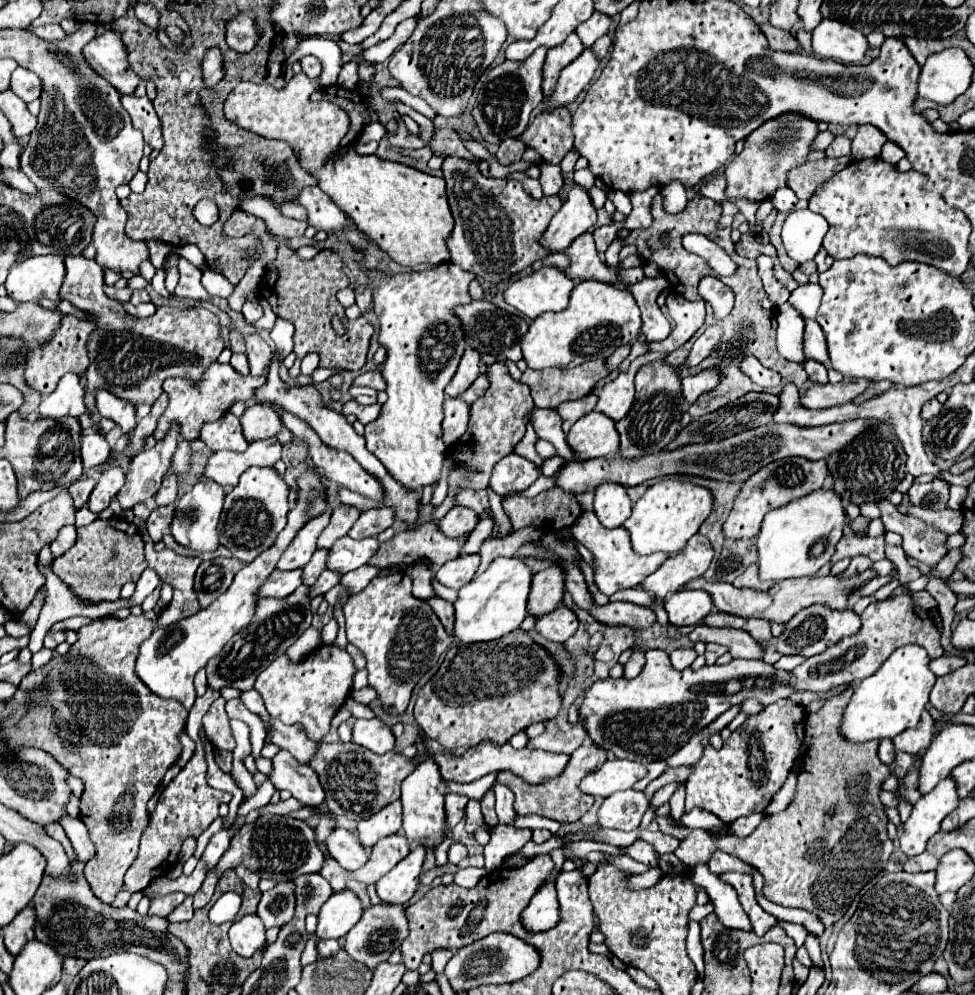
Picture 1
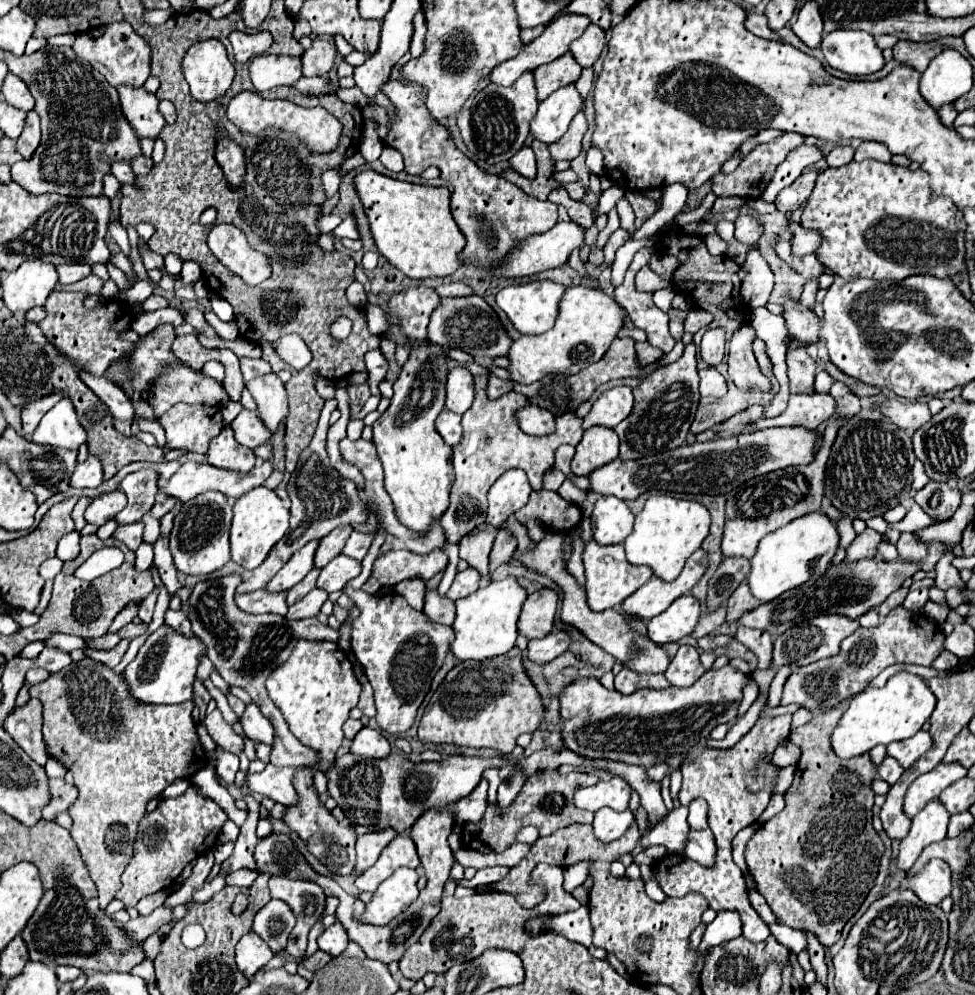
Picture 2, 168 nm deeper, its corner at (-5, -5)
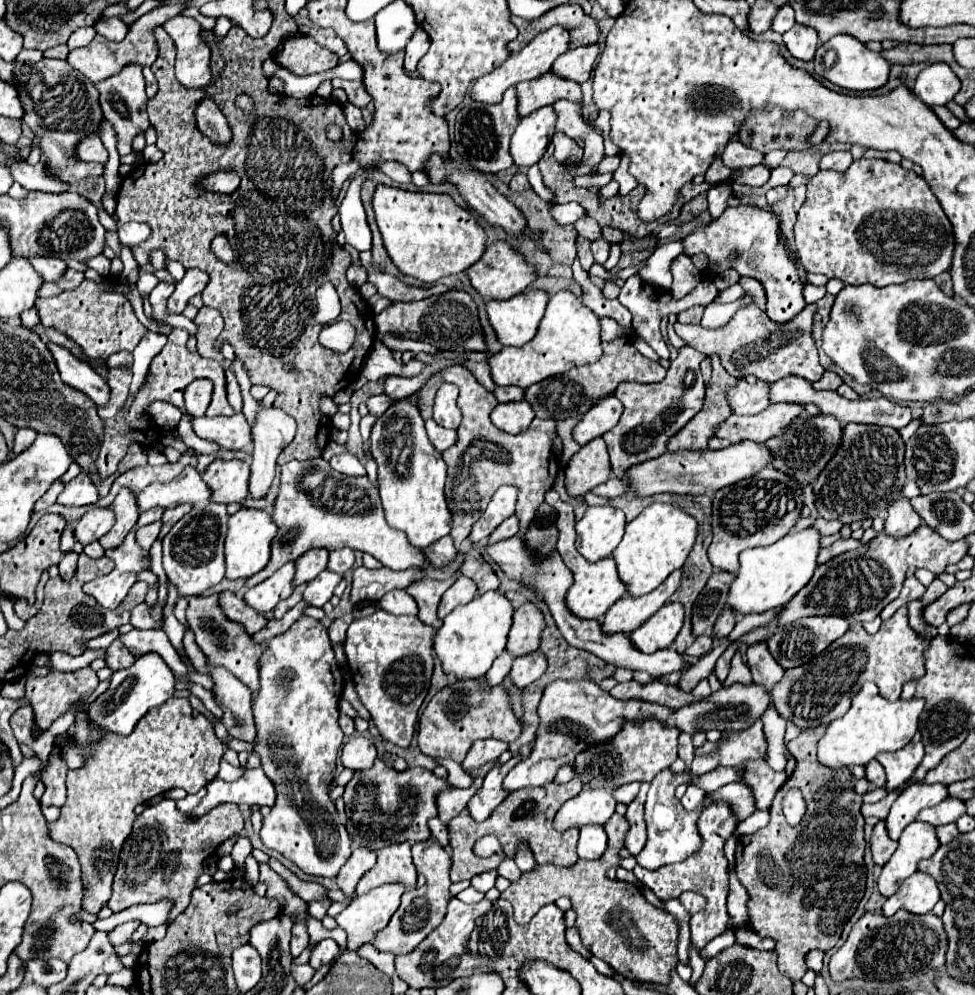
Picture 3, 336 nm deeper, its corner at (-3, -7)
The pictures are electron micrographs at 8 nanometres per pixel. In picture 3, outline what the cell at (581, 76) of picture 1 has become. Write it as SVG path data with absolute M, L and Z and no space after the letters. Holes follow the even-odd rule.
M544 106L542 110L534 110L520 120L516 132L512 134L510 154L516 166L532 166L536 164L550 144L556 132L556 110L552 106Z

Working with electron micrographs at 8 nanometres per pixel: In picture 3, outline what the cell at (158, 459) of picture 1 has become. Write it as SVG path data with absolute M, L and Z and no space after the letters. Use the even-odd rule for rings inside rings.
M122 488L120 494L116 496L112 508L116 512L116 524L112 526L112 530L100 538L100 544L104 548L114 548L122 542L122 538L126 538L126 534L134 528L140 510L138 510L138 502L134 502L136 492L130 488Z

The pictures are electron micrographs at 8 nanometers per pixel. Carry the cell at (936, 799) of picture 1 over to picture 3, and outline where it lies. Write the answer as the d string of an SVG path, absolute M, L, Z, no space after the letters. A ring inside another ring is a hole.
M914 820L908 824L898 840L898 850L884 864L878 878L878 890L884 896L892 896L900 882L916 872L916 866L922 858L932 856L938 850L940 842L936 836L936 826L926 826L926 822Z

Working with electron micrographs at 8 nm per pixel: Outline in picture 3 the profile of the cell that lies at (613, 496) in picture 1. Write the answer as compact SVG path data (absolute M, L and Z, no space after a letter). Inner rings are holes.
M610 504L588 506L584 518L576 524L576 546L580 554L590 562L610 556L622 540L624 526L626 518L622 510Z

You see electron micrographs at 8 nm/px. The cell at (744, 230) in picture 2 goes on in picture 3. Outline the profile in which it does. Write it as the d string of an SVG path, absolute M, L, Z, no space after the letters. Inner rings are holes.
M736 206L736 208L726 208L724 214L718 220L712 220L708 226L698 228L696 232L688 234L682 238L686 254L705 254L709 260L710 268L715 272L724 272L726 268L738 270L740 276L752 276L758 278L768 296L768 316L778 322L790 322L794 316L798 316L806 302L802 296L802 280L798 276L798 270L788 258L788 252L778 240L778 230L780 222L778 216L772 210L762 210L754 206ZM738 252L740 258L730 264L730 254Z

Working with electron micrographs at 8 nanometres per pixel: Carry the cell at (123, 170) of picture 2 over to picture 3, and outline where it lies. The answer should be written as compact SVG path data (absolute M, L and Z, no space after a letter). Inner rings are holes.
M96 134L86 136L80 144L78 144L78 158L84 162L100 162L106 164L108 162L108 152L102 144L102 140Z

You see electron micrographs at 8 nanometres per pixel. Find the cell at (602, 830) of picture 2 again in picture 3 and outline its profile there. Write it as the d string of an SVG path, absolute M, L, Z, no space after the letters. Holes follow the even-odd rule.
M582 826L578 840L578 856L584 860L596 860L604 854L608 844L604 826Z

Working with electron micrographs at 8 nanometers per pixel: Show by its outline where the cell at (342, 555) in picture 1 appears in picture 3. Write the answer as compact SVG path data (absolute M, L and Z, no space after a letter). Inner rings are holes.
M322 570L306 588L304 592L304 600L310 606L324 606L332 596L334 596L334 588L340 584L342 574L334 574L332 570Z

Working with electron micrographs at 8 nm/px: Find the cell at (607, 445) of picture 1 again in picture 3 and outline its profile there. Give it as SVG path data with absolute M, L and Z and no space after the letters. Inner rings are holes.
M604 438L582 446L566 464L566 488L572 496L584 496L610 478L610 460Z

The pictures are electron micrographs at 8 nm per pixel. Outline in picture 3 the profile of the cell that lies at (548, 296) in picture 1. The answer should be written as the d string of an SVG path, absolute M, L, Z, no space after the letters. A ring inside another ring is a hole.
M528 290L508 300L486 302L488 318L498 334L498 342L504 346L524 346L530 342L544 318L548 298L550 296L544 290Z

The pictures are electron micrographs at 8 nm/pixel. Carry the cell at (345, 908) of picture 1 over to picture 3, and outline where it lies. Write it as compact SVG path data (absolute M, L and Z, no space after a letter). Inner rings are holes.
M326 938L326 940L322 940L322 942L318 942L318 944L314 946L312 956L310 956L310 966L318 970L320 966L330 964L330 962L338 956L338 952L340 952L338 944L336 944L332 938Z

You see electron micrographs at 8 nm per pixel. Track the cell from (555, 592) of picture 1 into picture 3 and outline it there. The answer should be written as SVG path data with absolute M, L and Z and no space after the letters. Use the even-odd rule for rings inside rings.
M524 602L514 612L514 624L508 634L506 650L512 656L524 656L524 654L538 650L538 642L540 642L544 628L546 624L544 624L542 610L538 610L536 604L532 602Z

